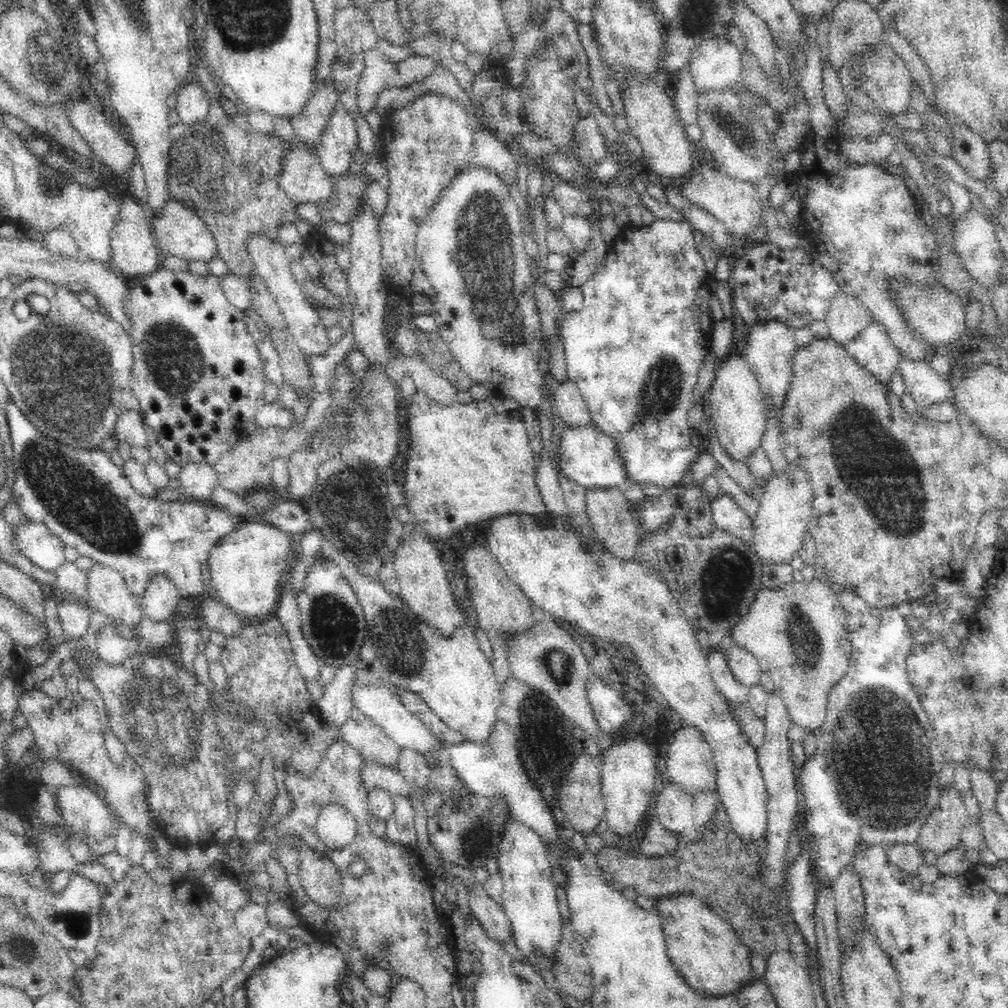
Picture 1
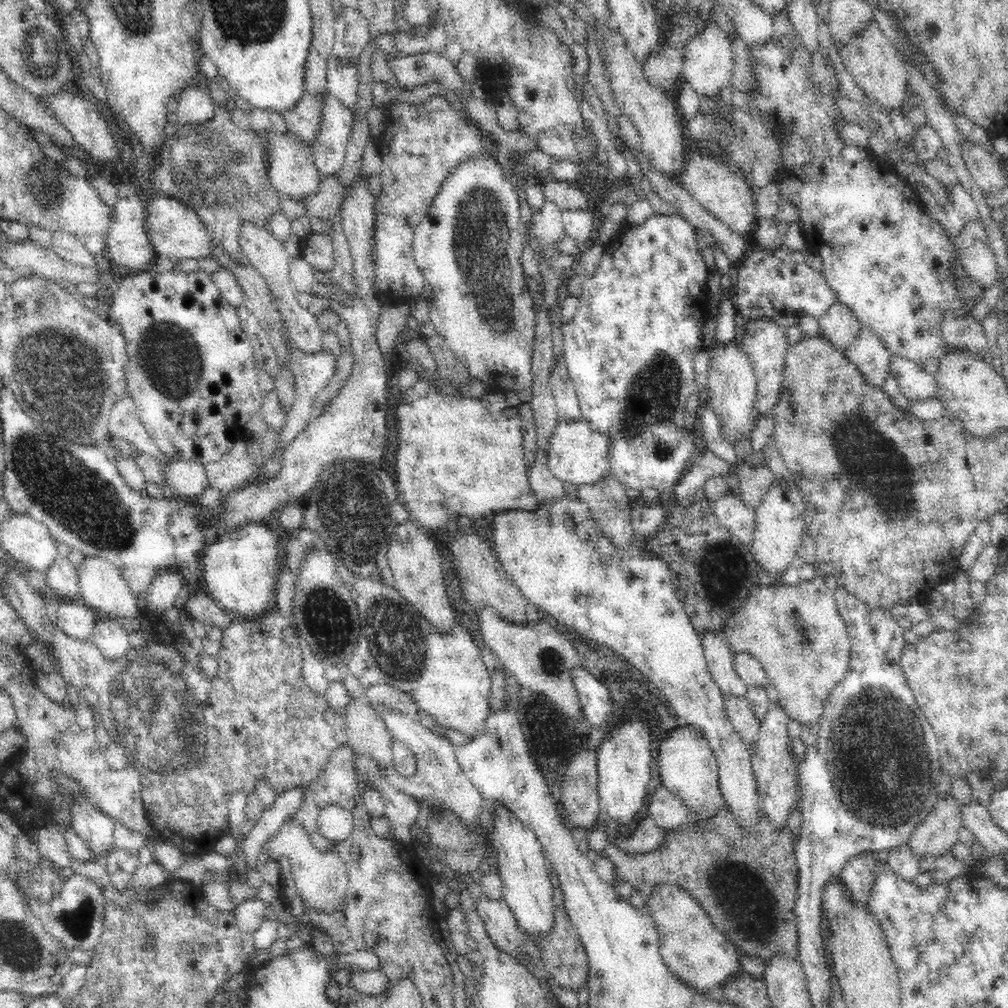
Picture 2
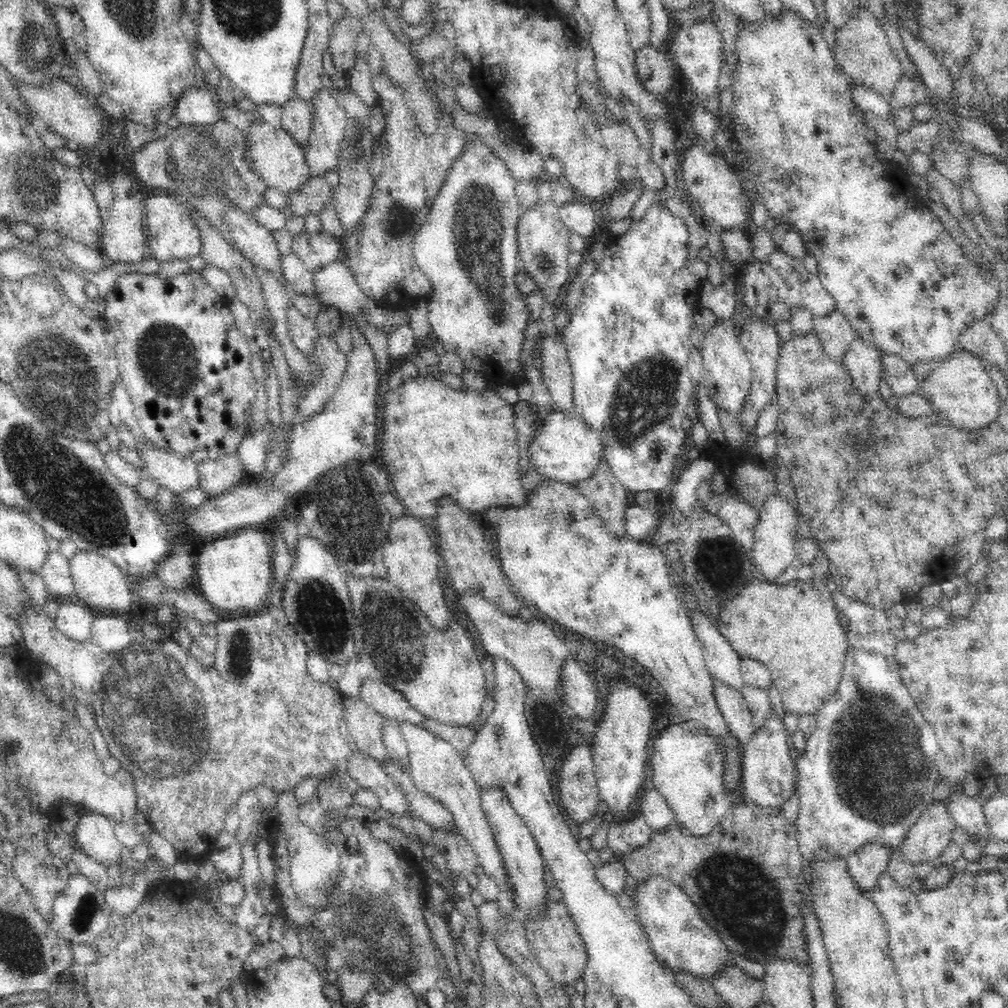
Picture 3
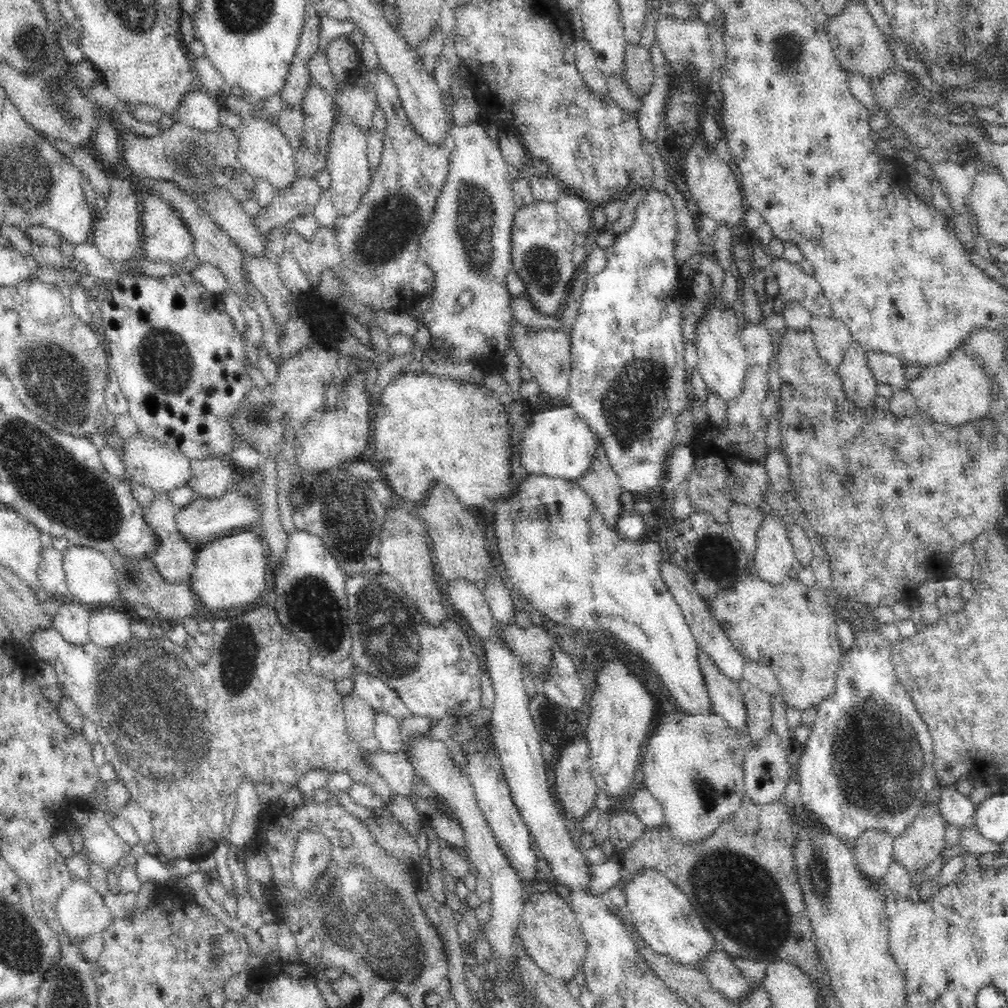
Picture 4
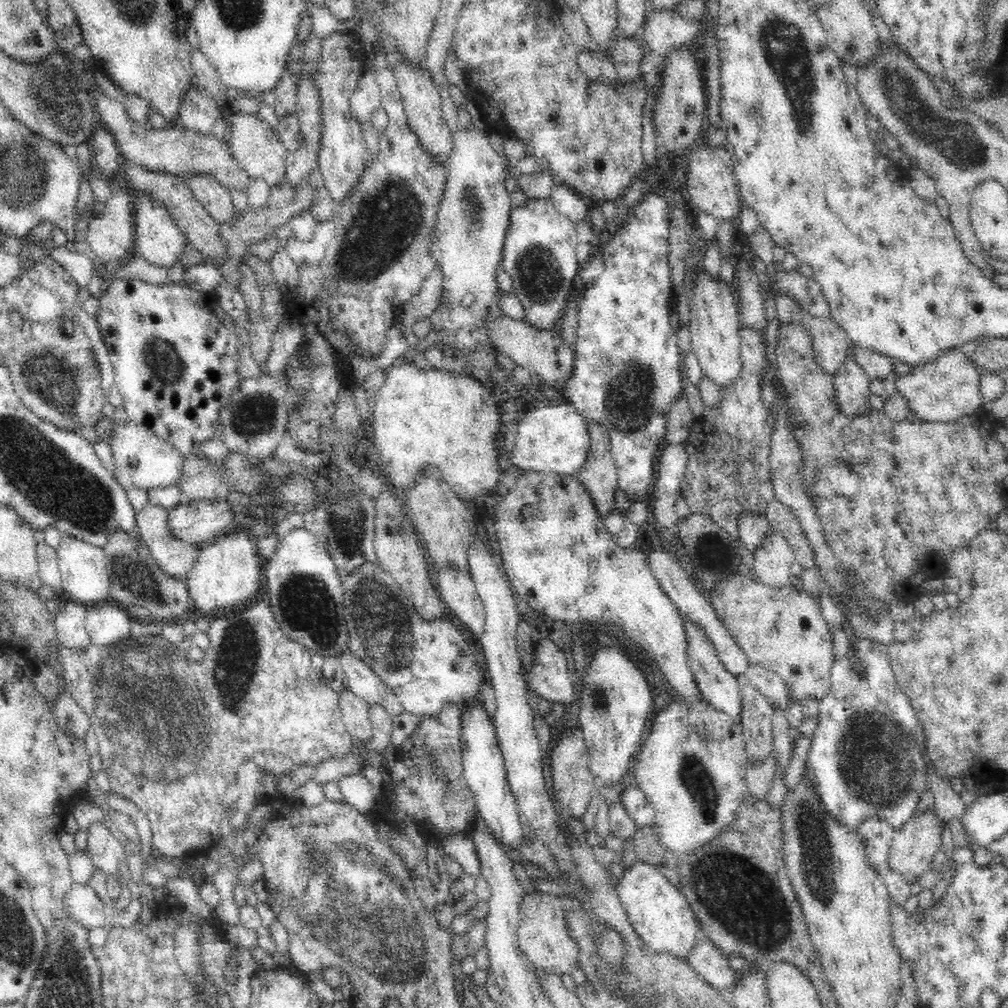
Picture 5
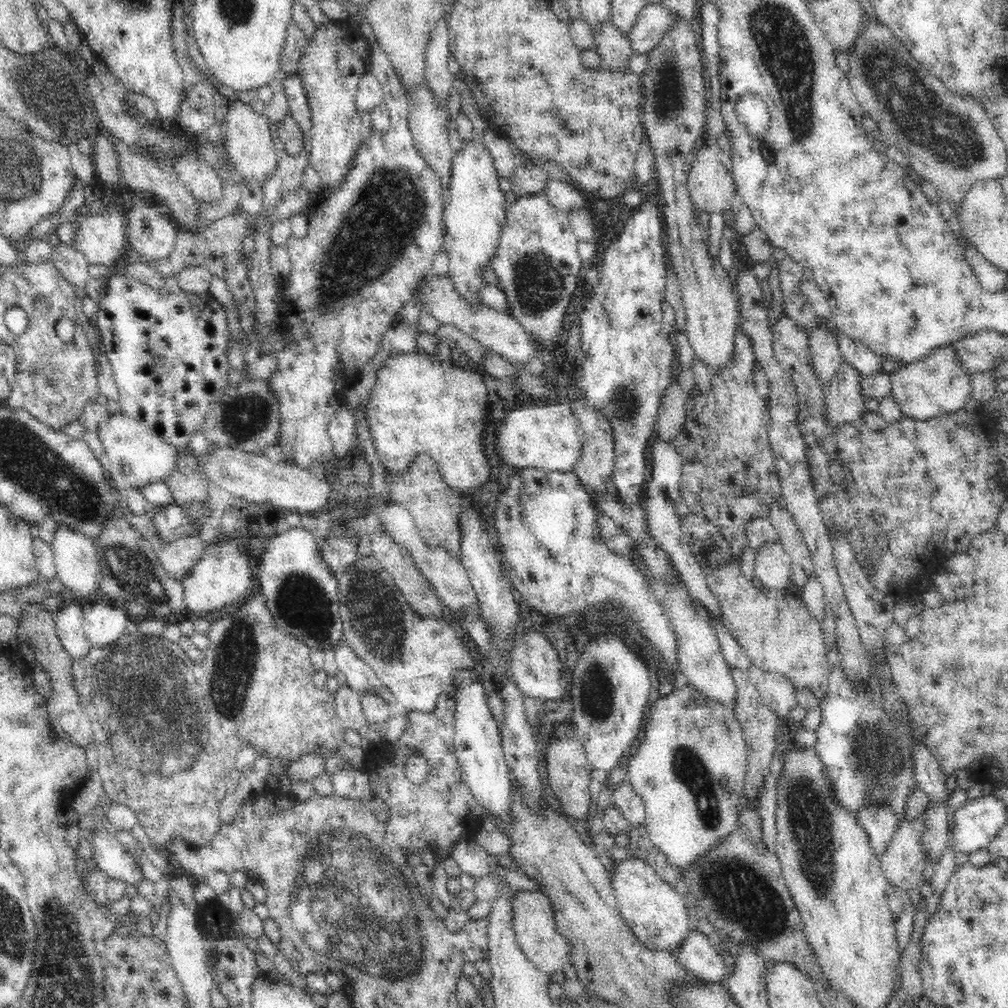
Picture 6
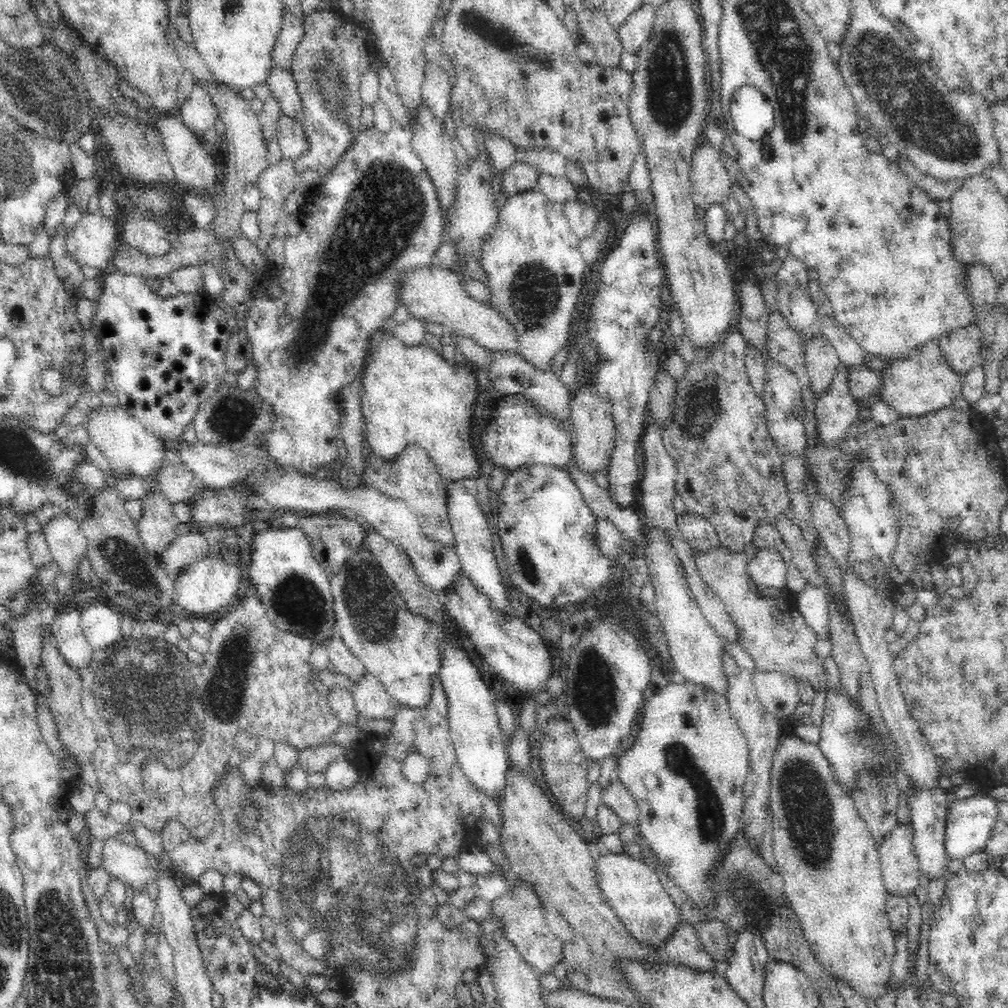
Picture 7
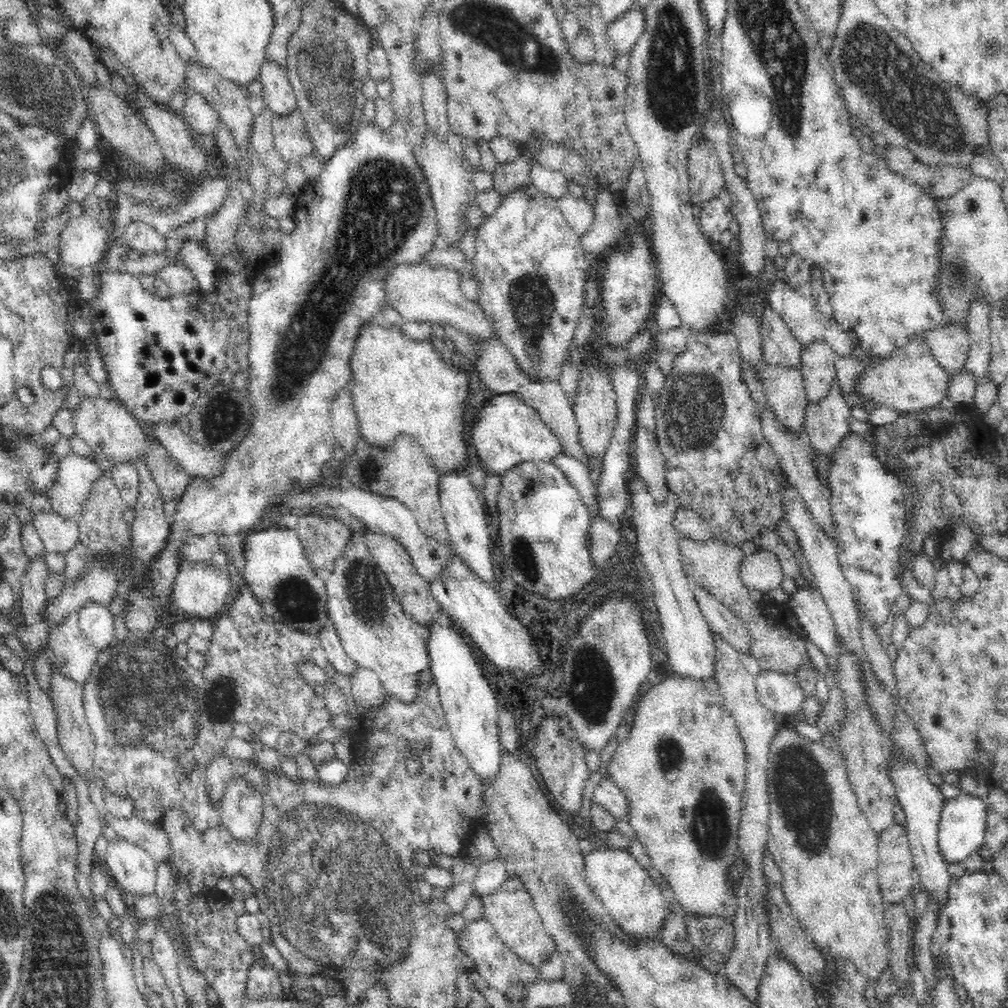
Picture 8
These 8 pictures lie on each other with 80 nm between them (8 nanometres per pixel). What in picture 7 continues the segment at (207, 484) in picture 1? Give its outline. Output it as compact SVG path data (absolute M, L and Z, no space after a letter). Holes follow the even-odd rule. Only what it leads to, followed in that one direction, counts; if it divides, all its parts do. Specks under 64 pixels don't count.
M103 406L91 417L85 428L90 441L106 456L119 480L126 480L126 478L156 479L158 472L164 469L166 452L170 451L170 446L158 435L146 430L142 423L136 421L120 406L115 408Z

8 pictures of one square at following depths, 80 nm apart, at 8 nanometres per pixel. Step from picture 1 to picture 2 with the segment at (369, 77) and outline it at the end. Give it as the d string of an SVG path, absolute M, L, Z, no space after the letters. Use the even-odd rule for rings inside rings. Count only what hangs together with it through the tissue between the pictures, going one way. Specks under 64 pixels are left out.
M431 52L414 56L395 56L388 60L388 68L400 86L408 88L430 83L441 78L441 83L452 90L460 89L464 95L472 95L470 86L465 86L450 61Z

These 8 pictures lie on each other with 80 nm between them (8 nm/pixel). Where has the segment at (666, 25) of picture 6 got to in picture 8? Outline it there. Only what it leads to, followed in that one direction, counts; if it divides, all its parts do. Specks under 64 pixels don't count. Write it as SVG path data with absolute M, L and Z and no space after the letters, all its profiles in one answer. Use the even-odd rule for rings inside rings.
M634 7L628 10L620 20L608 23L608 37L616 47L616 54L628 54L636 46L646 30L646 9Z

